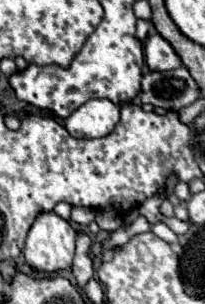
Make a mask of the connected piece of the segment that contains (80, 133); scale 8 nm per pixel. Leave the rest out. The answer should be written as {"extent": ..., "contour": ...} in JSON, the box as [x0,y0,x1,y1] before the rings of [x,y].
{"extent":[65,99,119,137],"contour":[[[89,99],[65,119],[65,129],[71,137],[105,137],[119,123],[119,105],[109,99]]]}

